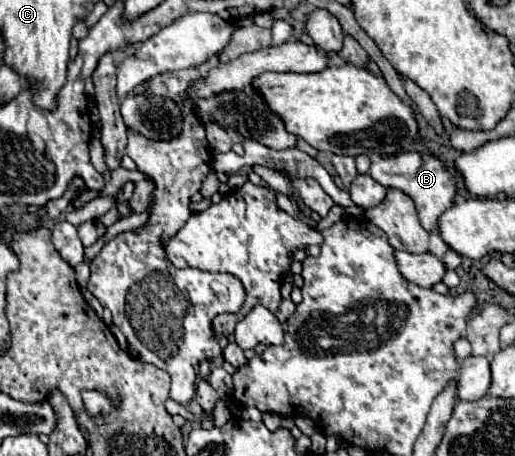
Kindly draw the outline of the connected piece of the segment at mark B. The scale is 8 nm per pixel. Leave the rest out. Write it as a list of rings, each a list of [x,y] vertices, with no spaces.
[[[409,151],[409,153],[399,153],[399,155],[377,159],[371,163],[369,175],[385,187],[395,187],[395,189],[401,189],[407,195],[411,195],[411,199],[417,205],[419,221],[421,221],[423,229],[429,233],[437,231],[441,213],[447,211],[455,203],[457,177],[447,169],[447,165],[437,155],[431,155],[431,153]]]

